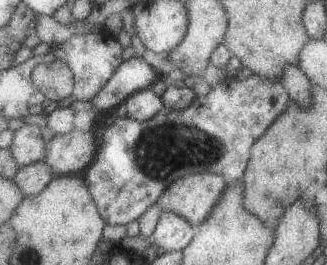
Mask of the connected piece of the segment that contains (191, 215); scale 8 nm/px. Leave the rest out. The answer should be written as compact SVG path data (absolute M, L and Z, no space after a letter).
M198 173L177 180L162 195L159 205L165 212L175 212L198 226L206 222L218 206L228 181L223 174Z

